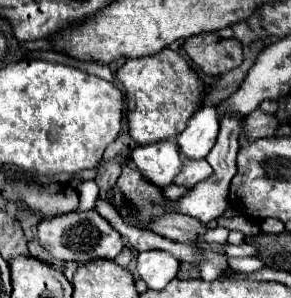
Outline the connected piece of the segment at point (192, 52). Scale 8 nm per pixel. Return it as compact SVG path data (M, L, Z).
M201 32L183 44L189 58L211 76L225 74L243 62L241 42L235 38L221 38L217 32Z

